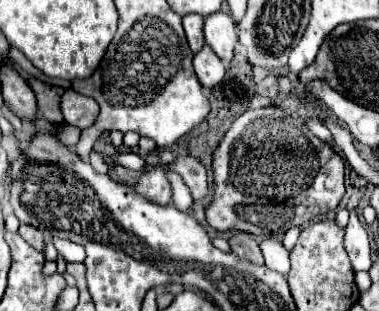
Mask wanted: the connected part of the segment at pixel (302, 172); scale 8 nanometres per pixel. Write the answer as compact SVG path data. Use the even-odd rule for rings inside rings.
M267 106L267 108L247 110L245 114L235 118L231 128L225 132L225 136L221 138L221 142L217 144L217 148L213 152L213 186L215 186L213 200L205 208L205 218L207 218L207 222L209 222L209 226L213 230L217 230L217 232L247 232L247 234L255 234L255 236L283 236L289 228L299 226L299 224L303 224L303 222L307 222L307 220L311 220L315 216L327 214L327 212L337 208L337 204L341 202L341 198L345 194L345 160L341 158L341 154L333 146L329 146L327 142L313 136L299 118L293 118L293 116L285 114L277 106Z

